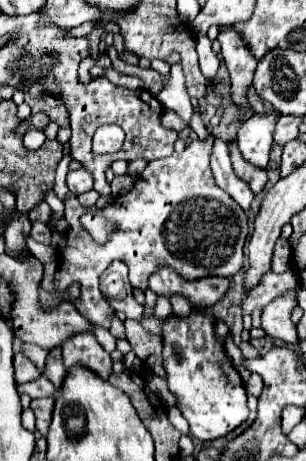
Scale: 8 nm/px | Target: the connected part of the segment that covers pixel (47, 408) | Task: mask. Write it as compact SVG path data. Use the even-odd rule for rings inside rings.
M53 397L47 399L35 399L31 401L31 409L37 417L37 431L45 437L49 423L51 423L51 411L53 411Z

